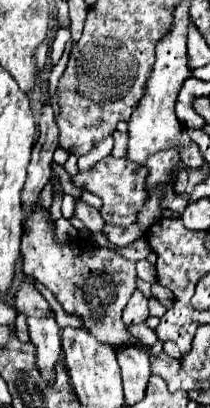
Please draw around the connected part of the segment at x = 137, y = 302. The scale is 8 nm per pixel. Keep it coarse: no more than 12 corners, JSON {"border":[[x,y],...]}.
{"border":[[136,290],[124,308],[126,326],[148,318],[148,298]]}

